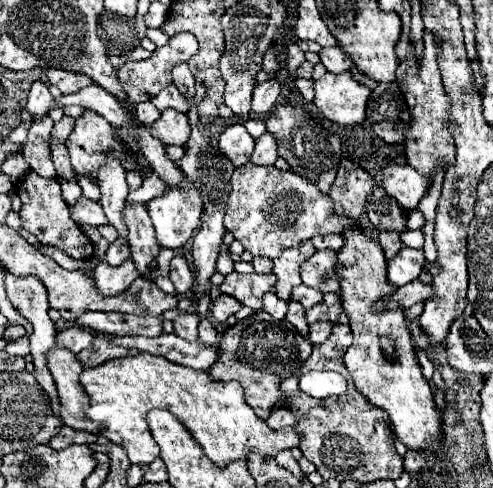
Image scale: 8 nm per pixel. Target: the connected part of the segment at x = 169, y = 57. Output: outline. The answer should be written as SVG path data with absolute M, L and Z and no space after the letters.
M181 32L179 36L169 38L169 42L167 42L165 46L157 48L149 60L125 62L125 64L117 70L117 76L119 76L119 82L123 84L123 92L127 94L127 100L129 100L131 104L139 104L139 102L145 102L145 100L155 98L163 88L167 88L167 86L171 84L171 76L169 76L171 68L173 68L175 64L187 62L195 52L197 52L197 40L195 40L195 36L191 36L189 32Z

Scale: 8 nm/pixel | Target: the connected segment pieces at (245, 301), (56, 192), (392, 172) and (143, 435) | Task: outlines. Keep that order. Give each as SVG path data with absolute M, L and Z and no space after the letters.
M231 272L225 276L219 290L223 294L229 294L237 298L243 306L249 306L253 310L263 308L263 294L277 282L277 276L271 274L237 274Z
M27 172L17 184L15 184L15 192L21 198L23 206L21 206L21 222L23 228L29 230L33 236L37 236L37 240L41 244L51 244L61 248L67 256L77 258L77 260L89 260L95 254L95 246L91 244L91 240L83 234L83 230L71 220L69 216L69 206L65 204L63 196L61 196L61 186L57 178L43 178L37 172Z
M393 164L383 170L379 184L399 202L403 210L415 210L431 186L431 176L423 176L411 166Z
M139 352L135 356L107 360L95 368L83 368L79 380L91 402L83 408L85 416L103 424L101 434L109 442L123 446L133 464L151 464L157 458L157 442L145 422L145 414L151 408L163 408L175 414L203 446L205 454L219 466L247 458L251 450L275 456L279 450L299 446L299 434L293 426L273 430L265 420L255 416L253 408L245 402L241 384L211 380L207 372L171 364L163 356Z

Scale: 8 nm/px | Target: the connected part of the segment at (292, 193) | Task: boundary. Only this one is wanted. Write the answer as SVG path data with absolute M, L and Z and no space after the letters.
M247 162L235 168L231 176L231 196L225 212L225 226L253 256L277 258L285 248L297 246L317 234L341 234L347 228L363 230L359 220L333 216L333 202L319 194L315 184L295 172L283 172L275 166L257 166Z

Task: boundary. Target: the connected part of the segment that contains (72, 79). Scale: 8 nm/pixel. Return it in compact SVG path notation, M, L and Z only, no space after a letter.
M47 70L49 82L53 86L57 86L63 94L73 94L83 90L85 86L93 84L93 80L85 74L77 74L77 72L67 72L67 70Z

